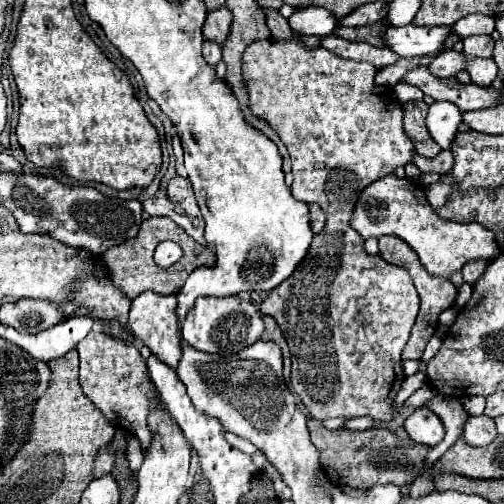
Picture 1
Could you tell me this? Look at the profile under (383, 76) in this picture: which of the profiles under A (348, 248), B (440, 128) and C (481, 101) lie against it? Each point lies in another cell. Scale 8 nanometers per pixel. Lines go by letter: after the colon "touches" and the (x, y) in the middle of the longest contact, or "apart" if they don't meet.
A: touches (380, 84)
B: apart
C: touches (414, 68)

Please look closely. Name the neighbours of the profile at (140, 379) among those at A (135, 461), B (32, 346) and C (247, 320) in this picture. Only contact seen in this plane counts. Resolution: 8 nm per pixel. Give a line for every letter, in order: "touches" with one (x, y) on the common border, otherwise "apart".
A: touches (139, 444)
B: touches (84, 337)
C: apart

